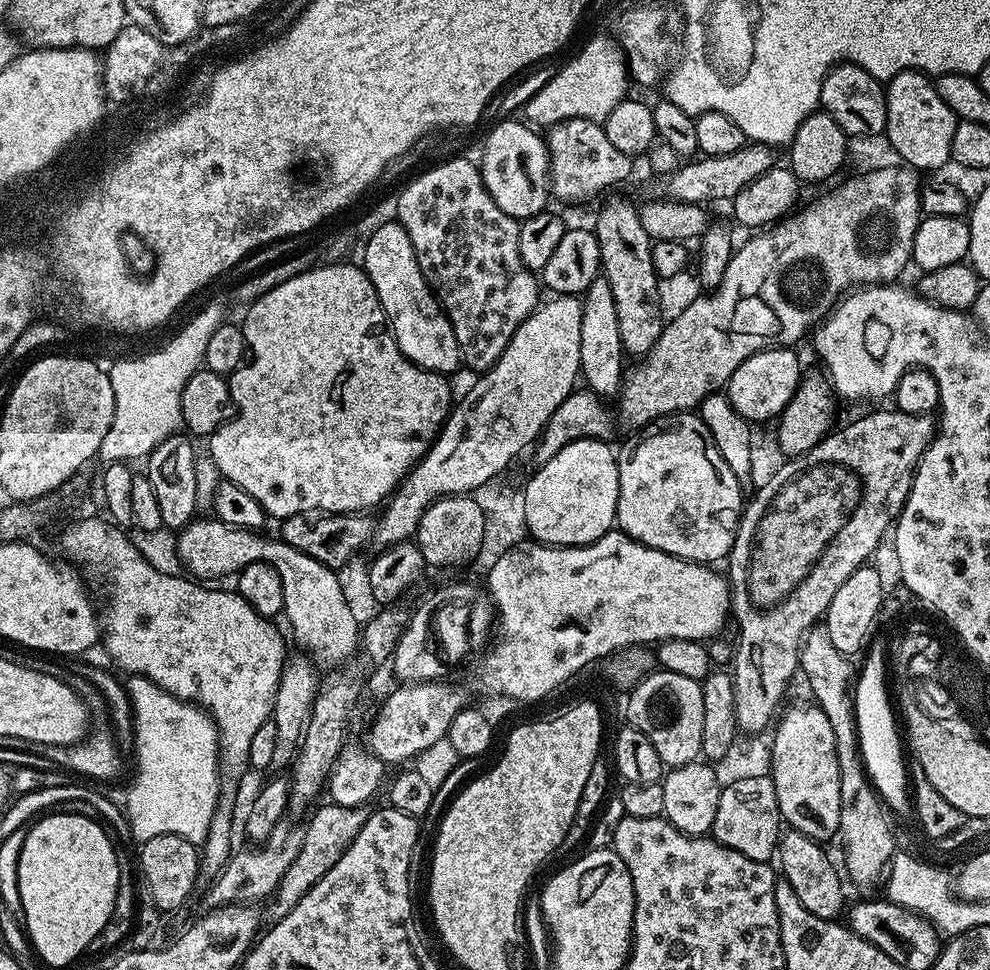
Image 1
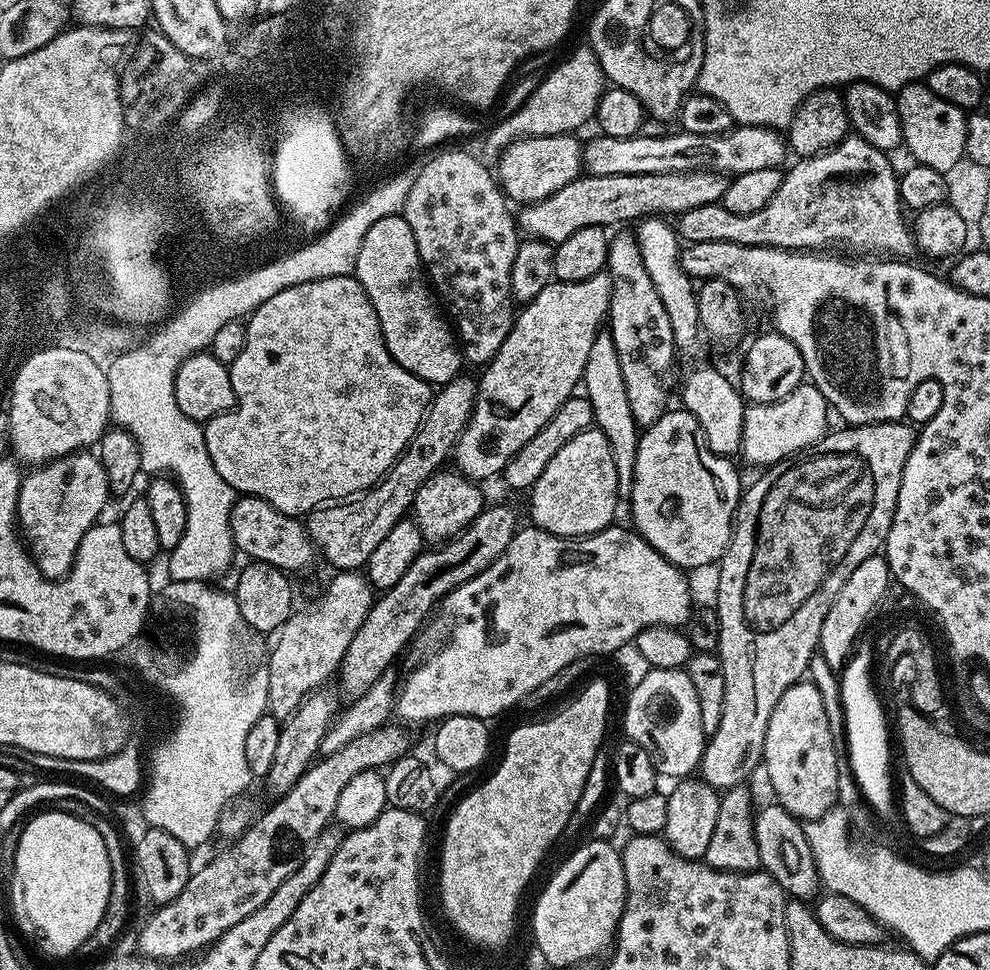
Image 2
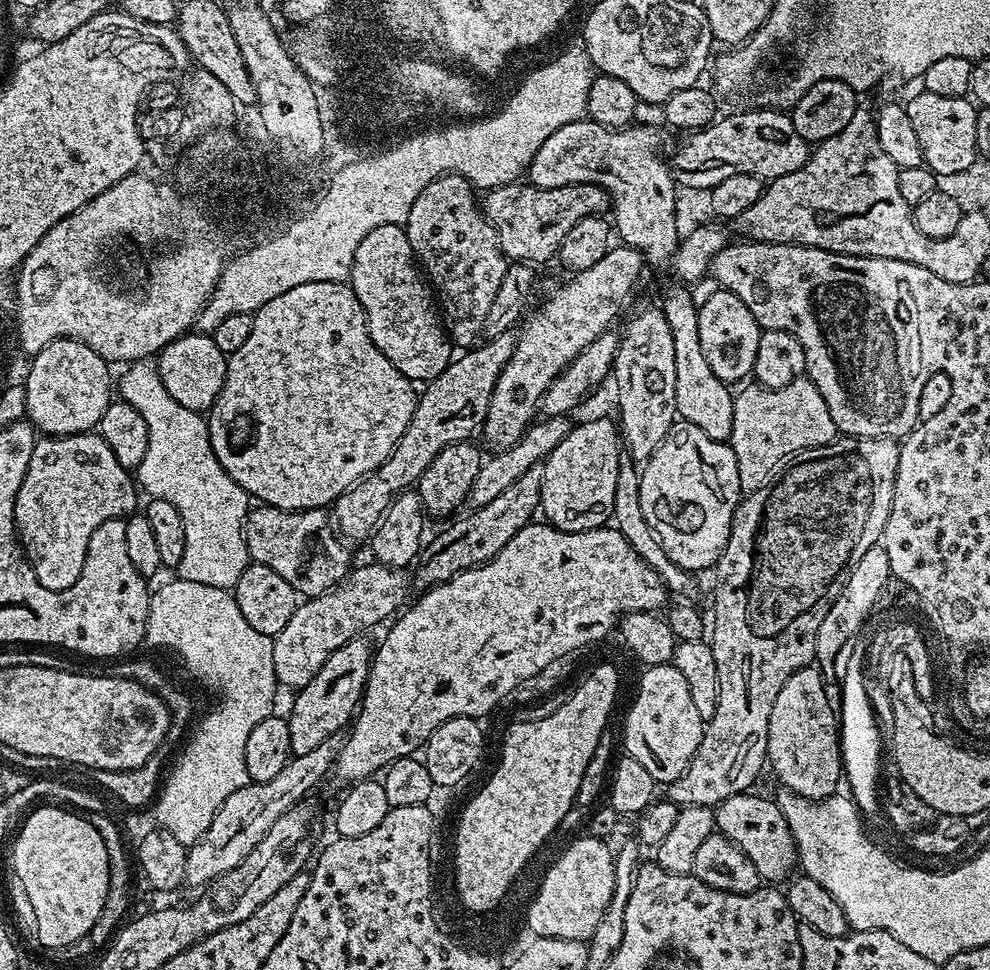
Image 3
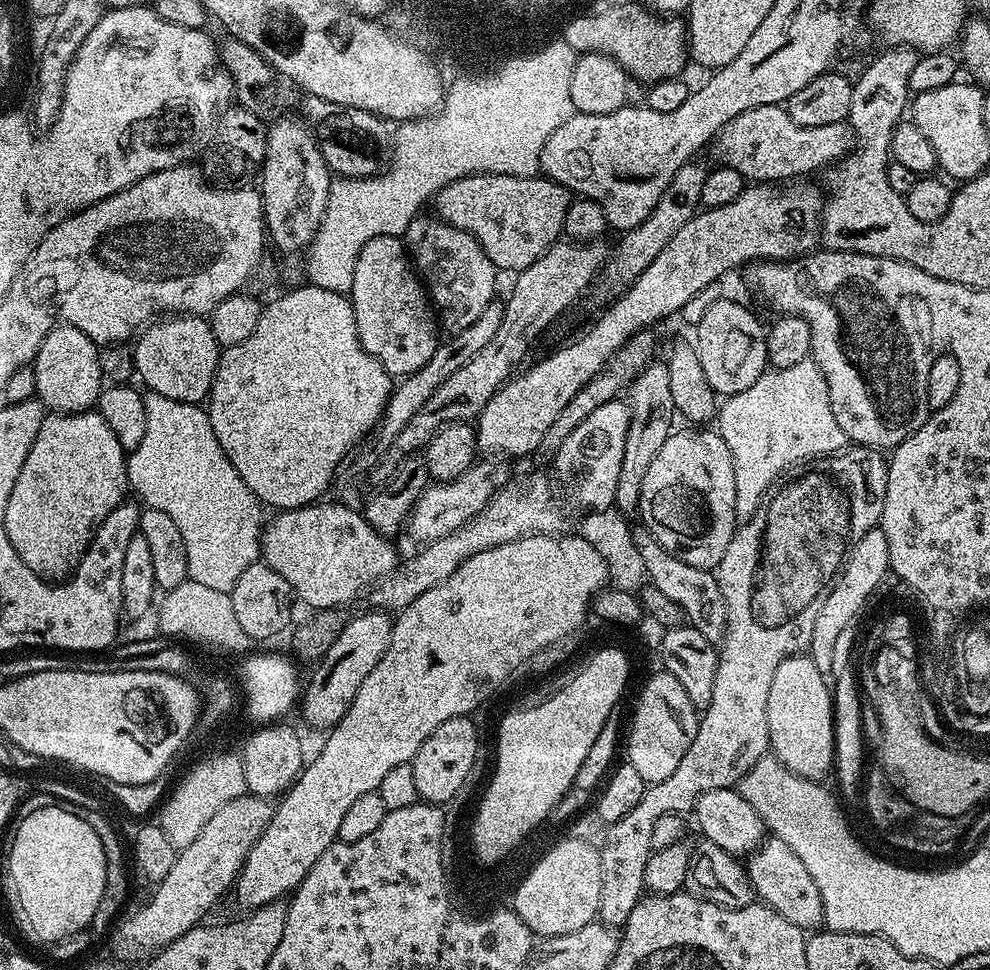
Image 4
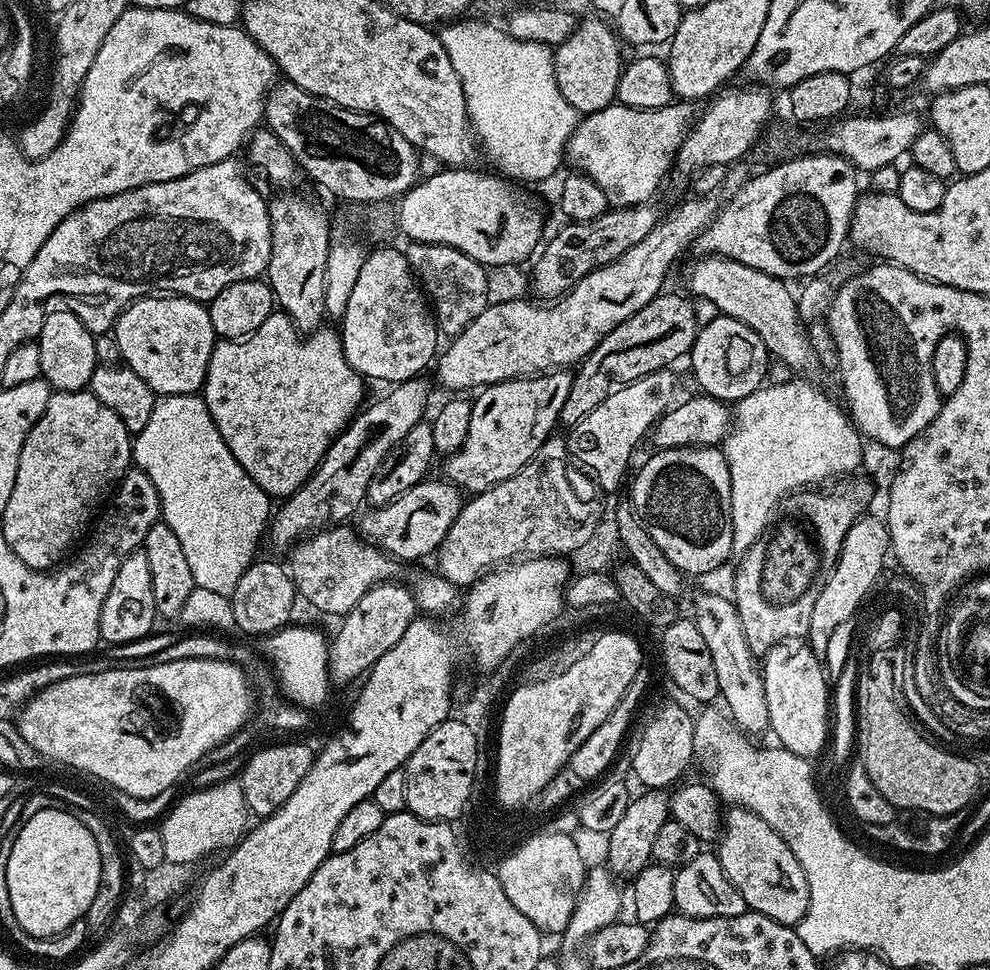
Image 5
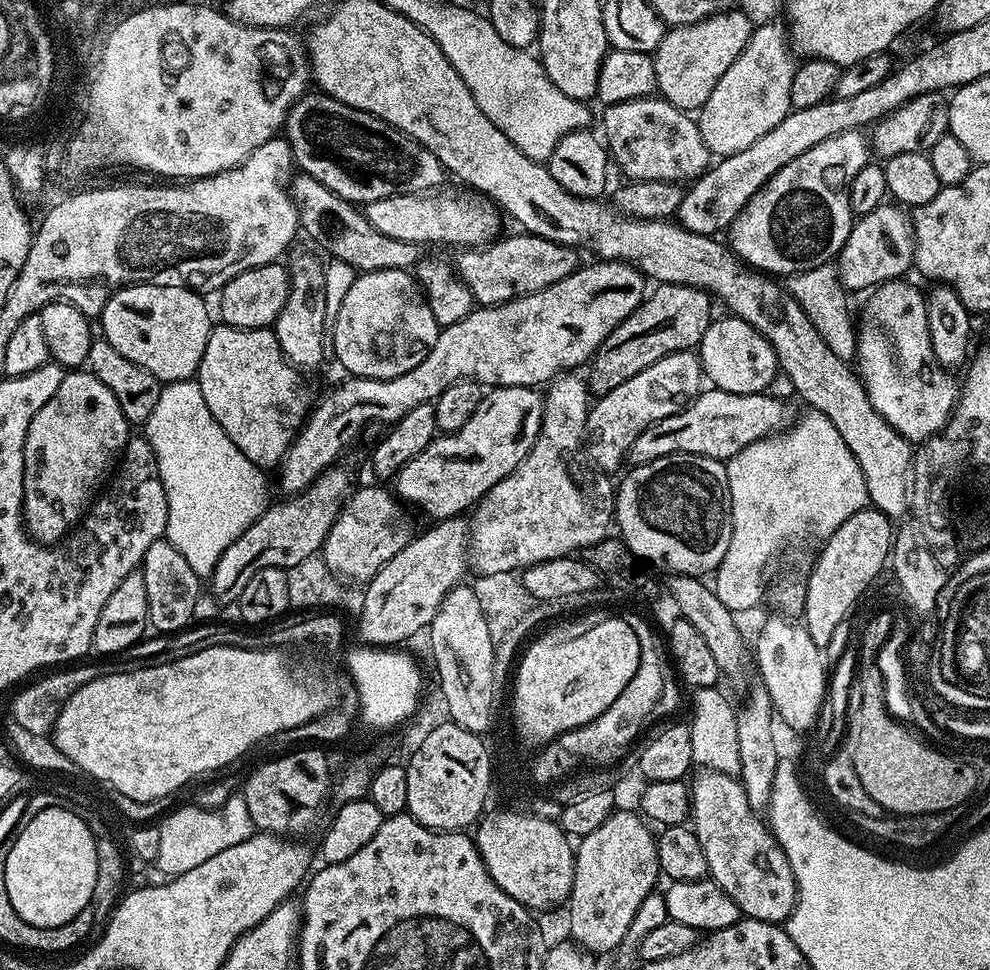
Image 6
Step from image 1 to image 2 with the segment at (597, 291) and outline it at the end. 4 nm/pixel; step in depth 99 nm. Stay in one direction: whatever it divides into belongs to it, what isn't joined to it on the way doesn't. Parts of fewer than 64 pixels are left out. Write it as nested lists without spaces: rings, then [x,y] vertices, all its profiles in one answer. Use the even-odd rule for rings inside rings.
[[[601,330],[594,338],[594,346],[590,346],[582,392],[588,397],[592,407],[595,427],[599,428],[602,434],[606,434],[606,442],[610,442],[610,455],[614,457],[614,470],[618,474],[618,497],[631,497],[634,458],[638,454],[641,429],[634,414],[630,414],[630,398],[626,398],[626,382],[622,382],[622,365],[618,362],[618,350],[614,350],[614,342],[607,331]]]

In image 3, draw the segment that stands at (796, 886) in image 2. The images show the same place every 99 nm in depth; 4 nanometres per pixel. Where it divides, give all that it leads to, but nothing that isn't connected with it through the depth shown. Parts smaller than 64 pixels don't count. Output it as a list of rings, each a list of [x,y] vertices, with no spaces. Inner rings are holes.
[[[752,790],[739,792],[715,805],[716,828],[719,835],[730,838],[730,842],[739,846],[746,858],[754,862],[754,870],[758,870],[761,881],[787,881],[798,868],[794,836],[775,799],[767,800],[766,797],[755,796],[754,793]]]

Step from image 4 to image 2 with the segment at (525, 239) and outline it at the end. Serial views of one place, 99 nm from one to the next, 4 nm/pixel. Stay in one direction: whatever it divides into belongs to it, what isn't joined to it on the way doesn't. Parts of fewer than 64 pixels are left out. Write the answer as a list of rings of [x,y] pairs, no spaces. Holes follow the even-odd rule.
[[[679,172],[678,174],[646,174],[645,176],[590,176],[581,174],[562,190],[533,204],[525,204],[518,212],[518,228],[525,237],[544,240],[553,246],[561,244],[574,230],[586,226],[604,228],[623,220],[638,222],[657,214],[679,214],[698,206],[719,204],[729,177],[718,172]]]

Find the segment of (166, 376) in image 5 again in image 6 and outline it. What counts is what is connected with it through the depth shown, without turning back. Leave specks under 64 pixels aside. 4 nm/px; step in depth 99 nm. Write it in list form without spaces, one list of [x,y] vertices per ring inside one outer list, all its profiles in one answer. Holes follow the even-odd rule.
[[[125,284],[106,302],[101,310],[98,323],[103,339],[118,350],[118,354],[130,358],[130,362],[138,362],[142,370],[150,370],[154,378],[164,384],[173,384],[179,380],[191,380],[195,377],[202,362],[202,354],[206,354],[206,342],[214,327],[214,320],[208,317],[208,308],[204,305],[205,297],[191,288],[182,286],[158,286],[157,284]]]

